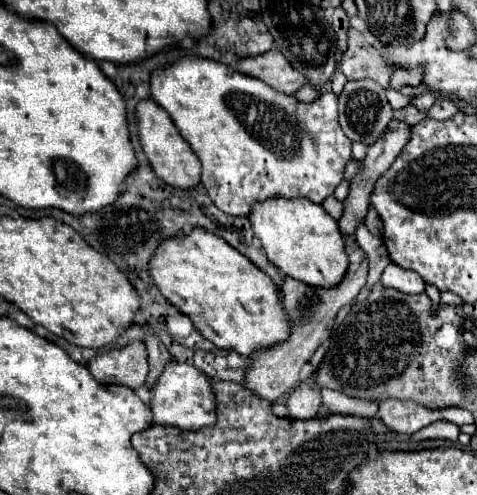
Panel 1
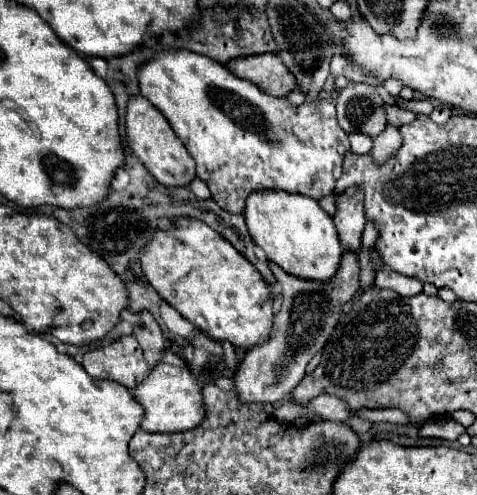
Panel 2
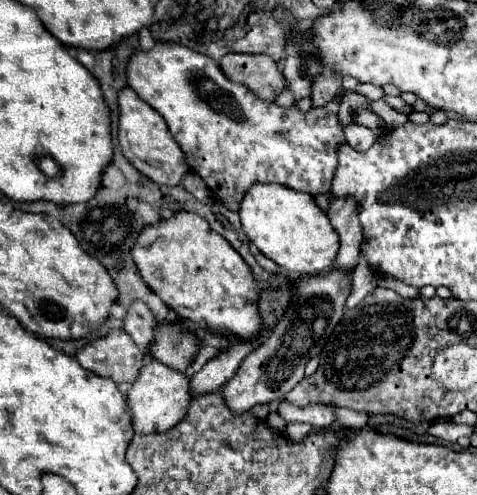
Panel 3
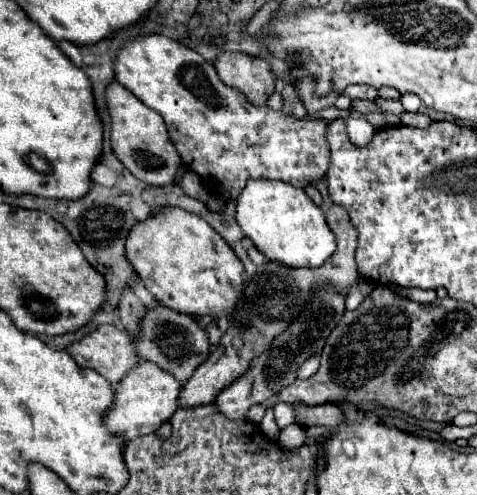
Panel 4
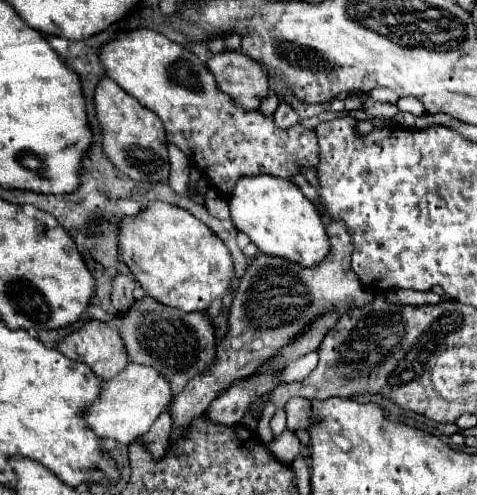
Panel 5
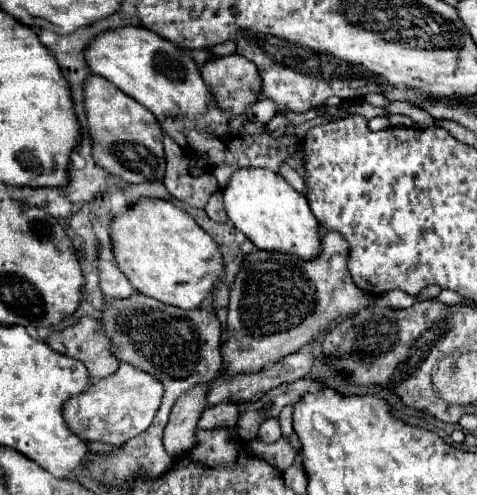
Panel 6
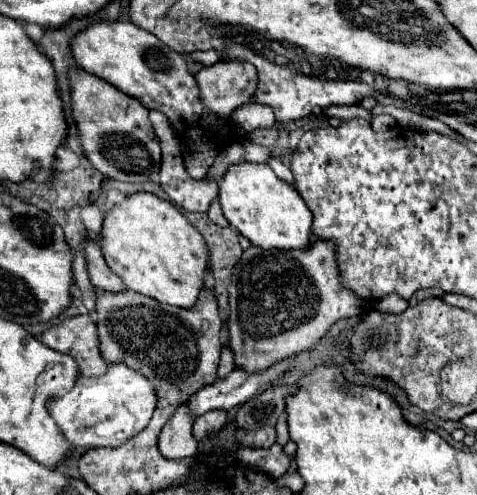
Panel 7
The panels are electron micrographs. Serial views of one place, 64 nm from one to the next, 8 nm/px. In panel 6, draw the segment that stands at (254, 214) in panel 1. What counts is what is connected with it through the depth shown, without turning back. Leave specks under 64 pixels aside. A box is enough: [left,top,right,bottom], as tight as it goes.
[222,168,320,260]

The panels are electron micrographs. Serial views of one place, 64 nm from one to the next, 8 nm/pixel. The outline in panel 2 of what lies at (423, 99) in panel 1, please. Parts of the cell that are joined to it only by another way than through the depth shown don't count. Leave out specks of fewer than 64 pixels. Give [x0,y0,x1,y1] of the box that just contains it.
[396,98,434,114]

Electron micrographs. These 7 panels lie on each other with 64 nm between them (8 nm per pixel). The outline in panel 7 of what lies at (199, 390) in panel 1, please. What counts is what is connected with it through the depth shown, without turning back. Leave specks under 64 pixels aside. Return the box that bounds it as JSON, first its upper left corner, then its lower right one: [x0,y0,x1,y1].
[48,364,156,452]

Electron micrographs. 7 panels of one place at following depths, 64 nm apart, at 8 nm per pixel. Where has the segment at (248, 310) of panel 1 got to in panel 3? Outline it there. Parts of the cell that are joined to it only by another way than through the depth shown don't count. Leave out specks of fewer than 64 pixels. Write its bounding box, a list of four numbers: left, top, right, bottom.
[132,212,260,338]

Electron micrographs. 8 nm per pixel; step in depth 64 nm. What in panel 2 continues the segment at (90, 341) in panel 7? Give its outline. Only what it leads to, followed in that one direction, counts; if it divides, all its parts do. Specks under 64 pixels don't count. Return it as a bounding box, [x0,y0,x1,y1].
[82,336,148,388]

